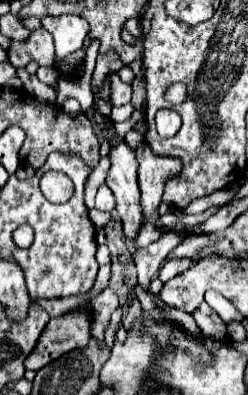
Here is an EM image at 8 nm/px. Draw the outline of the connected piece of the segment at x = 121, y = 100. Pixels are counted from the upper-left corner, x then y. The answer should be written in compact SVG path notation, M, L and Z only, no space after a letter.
M118 74L112 76L112 104L114 106L122 106L122 104L128 104L130 102L130 94L132 94L132 86L130 84L124 84Z

